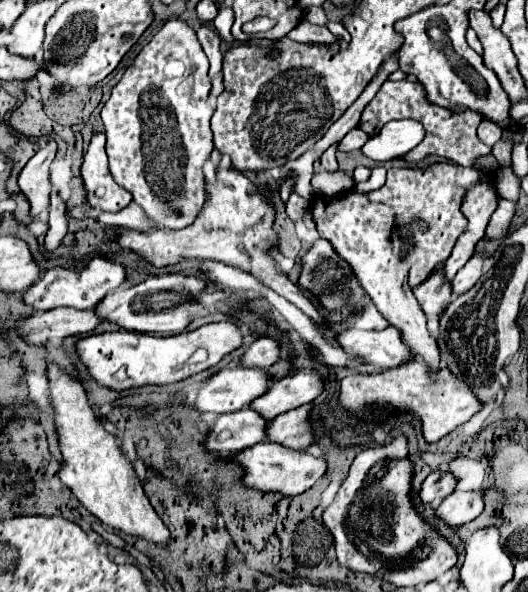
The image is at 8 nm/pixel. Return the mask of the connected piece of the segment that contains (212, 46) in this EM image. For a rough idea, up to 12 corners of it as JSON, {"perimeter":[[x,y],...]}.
{"perimeter":[[202,26],[198,40],[210,60],[210,78],[222,70],[222,40]]}

